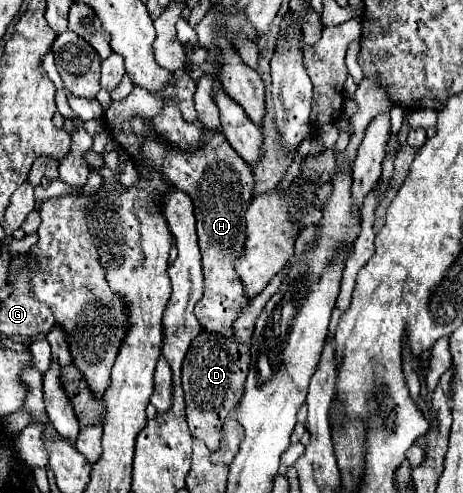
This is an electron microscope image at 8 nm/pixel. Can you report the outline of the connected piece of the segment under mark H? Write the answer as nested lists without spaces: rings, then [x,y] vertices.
[[[184,69],[174,73],[176,83],[162,91],[162,95],[152,95],[142,87],[134,87],[134,91],[124,101],[114,101],[110,109],[104,113],[106,131],[110,137],[128,151],[134,163],[150,163],[152,169],[160,171],[164,179],[174,185],[176,189],[188,193],[194,203],[196,215],[196,231],[198,231],[198,247],[202,251],[202,271],[204,271],[204,297],[196,303],[196,317],[206,331],[216,331],[226,337],[234,337],[234,321],[238,319],[240,311],[250,303],[242,295],[244,287],[234,271],[234,259],[242,255],[242,247],[246,241],[246,221],[244,211],[252,201],[254,189],[254,175],[250,167],[242,161],[240,155],[228,145],[226,137],[218,131],[208,133],[208,141],[196,153],[184,153],[172,149],[168,143],[158,143],[158,139],[146,139],[144,143],[138,141],[136,135],[130,131],[130,117],[140,115],[152,119],[162,107],[164,97],[172,97],[174,103],[180,107],[186,121],[196,123],[196,109],[194,109],[194,91],[196,83],[186,75]]]

